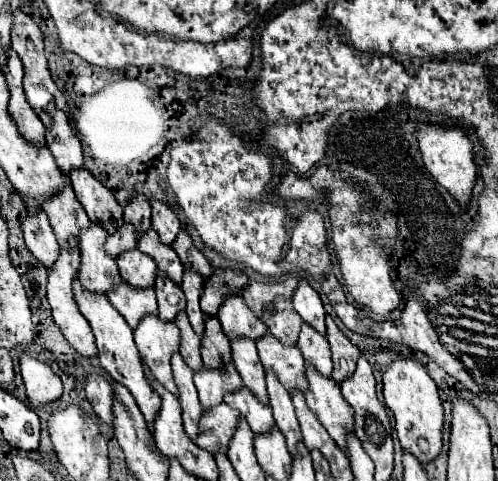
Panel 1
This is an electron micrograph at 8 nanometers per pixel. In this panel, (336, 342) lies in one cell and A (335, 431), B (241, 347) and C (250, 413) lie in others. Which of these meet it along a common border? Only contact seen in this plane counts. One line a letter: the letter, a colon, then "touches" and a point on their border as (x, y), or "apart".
A: touches (335, 381)
B: apart
C: apart

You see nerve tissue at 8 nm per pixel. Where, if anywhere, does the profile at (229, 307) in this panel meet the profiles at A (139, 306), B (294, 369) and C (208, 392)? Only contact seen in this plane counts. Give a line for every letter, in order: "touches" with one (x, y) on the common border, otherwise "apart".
A: apart
B: touches (261, 337)
C: apart

